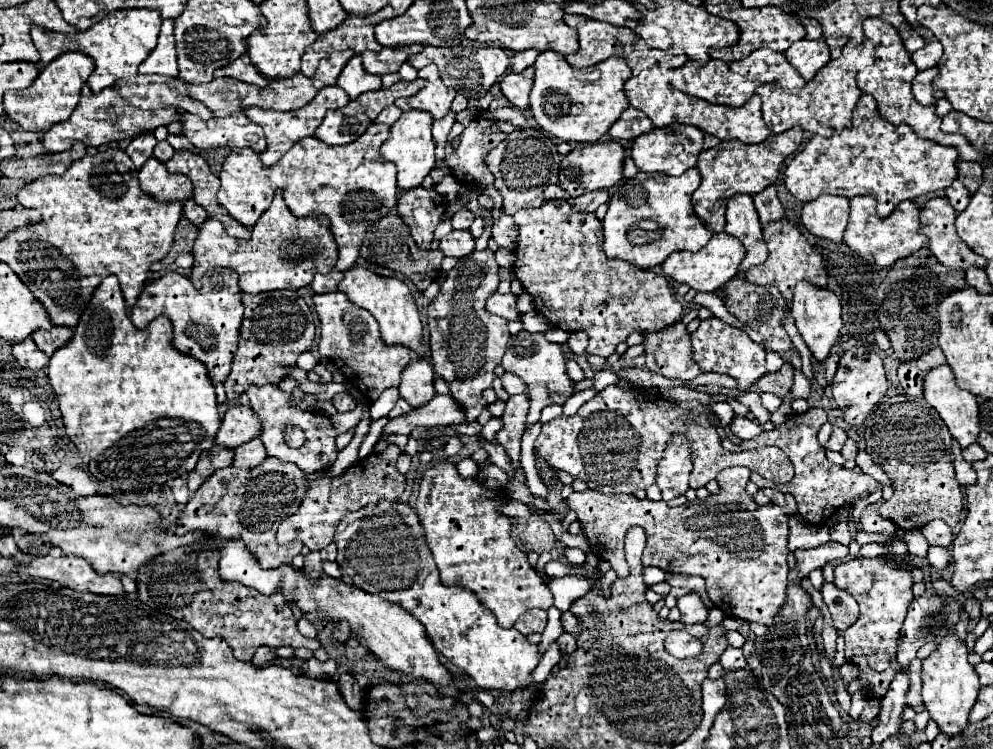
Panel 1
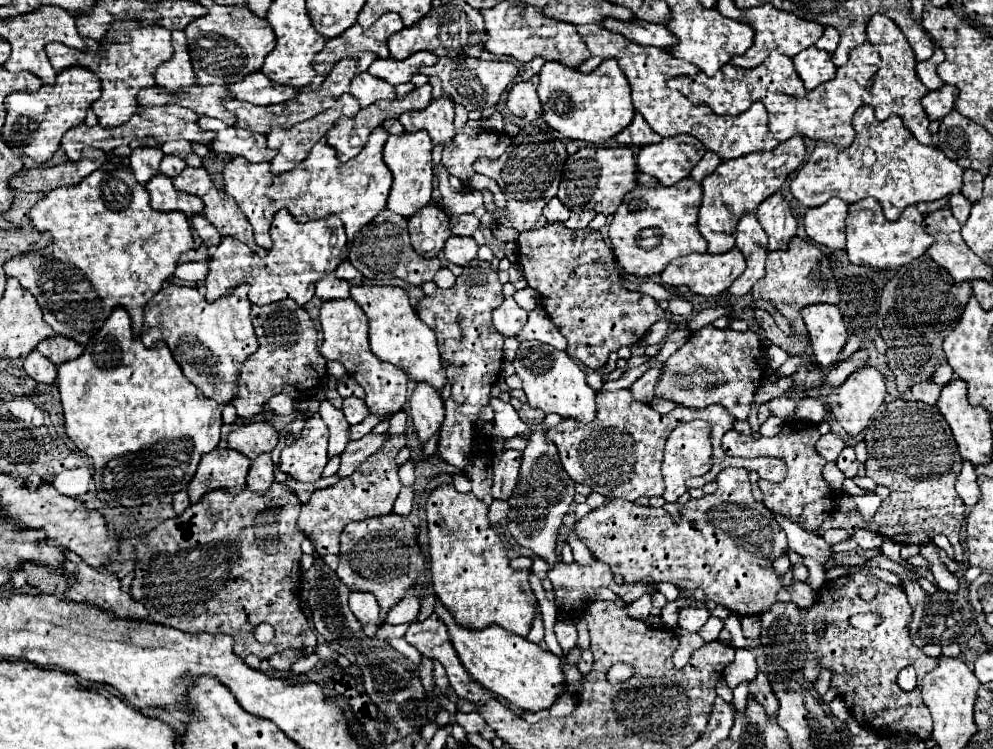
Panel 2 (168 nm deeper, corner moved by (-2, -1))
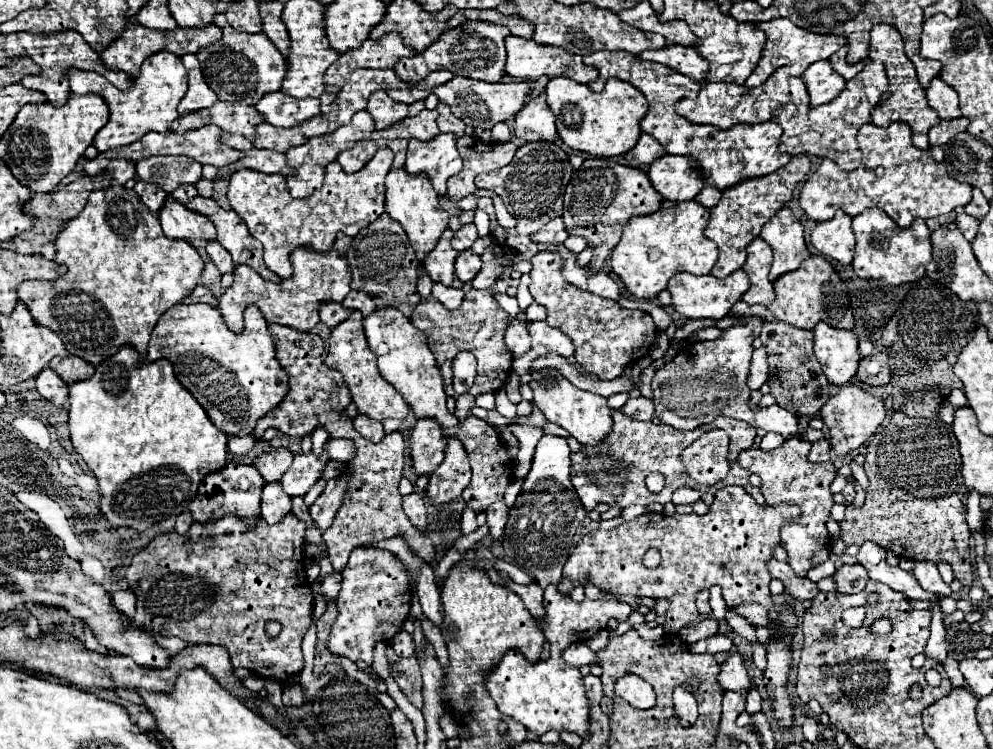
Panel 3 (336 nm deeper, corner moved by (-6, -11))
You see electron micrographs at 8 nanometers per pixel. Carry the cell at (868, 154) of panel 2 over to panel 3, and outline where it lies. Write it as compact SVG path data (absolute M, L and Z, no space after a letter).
M897 121L885 129L879 129L873 123L865 123L858 131L857 141L863 152L863 167L859 169L859 177L853 177L855 171L841 171L837 169L837 163L833 163L831 159L823 159L819 169L803 183L799 205L811 219L827 221L835 215L837 209L855 217L867 207L879 207L899 227L907 229L919 217L929 219L947 215L955 207L963 207L965 203L969 203L971 185L955 181L947 175L945 165L937 163L929 151L917 149L911 143L911 129L907 123Z

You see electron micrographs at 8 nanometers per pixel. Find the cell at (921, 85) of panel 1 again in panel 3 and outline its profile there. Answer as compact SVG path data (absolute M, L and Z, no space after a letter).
M967 117L941 119L937 125L931 127L931 131L929 131L929 143L931 145L945 145L957 131L965 131L967 125L969 125Z

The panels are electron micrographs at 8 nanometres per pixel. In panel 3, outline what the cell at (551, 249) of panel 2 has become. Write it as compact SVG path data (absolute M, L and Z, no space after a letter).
M539 251L537 255L531 257L531 285L529 291L533 295L533 299L537 303L541 303L543 307L547 307L547 323L561 329L575 345L575 361L589 373L595 375L597 379L615 379L619 377L625 367L629 367L631 363L639 361L641 357L647 357L651 351L651 345L655 341L655 323L651 319L649 313L645 311L631 311L631 309L623 309L617 301L613 299L603 299L599 295L593 295L589 291L583 291L575 285L571 285L565 277L563 277L563 259L559 253L553 251Z

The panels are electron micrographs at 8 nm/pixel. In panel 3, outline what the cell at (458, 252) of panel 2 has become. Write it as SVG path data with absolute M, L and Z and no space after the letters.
M471 249L461 251L455 261L455 277L459 281L471 281L477 275L477 271L481 269L481 265L483 265L481 257L475 255Z

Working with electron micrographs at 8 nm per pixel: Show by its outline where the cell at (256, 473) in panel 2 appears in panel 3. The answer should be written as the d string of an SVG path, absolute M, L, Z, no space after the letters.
M279 481L265 483L261 495L261 515L271 525L291 511L291 497L283 491Z

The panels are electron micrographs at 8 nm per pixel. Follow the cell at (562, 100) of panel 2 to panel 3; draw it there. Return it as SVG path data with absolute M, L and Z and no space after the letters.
M553 77L545 89L547 105L557 119L557 133L565 145L575 151L585 151L593 157L623 155L637 145L641 135L639 121L647 113L645 95L631 83L617 77L607 79L605 89L595 93L569 77Z

